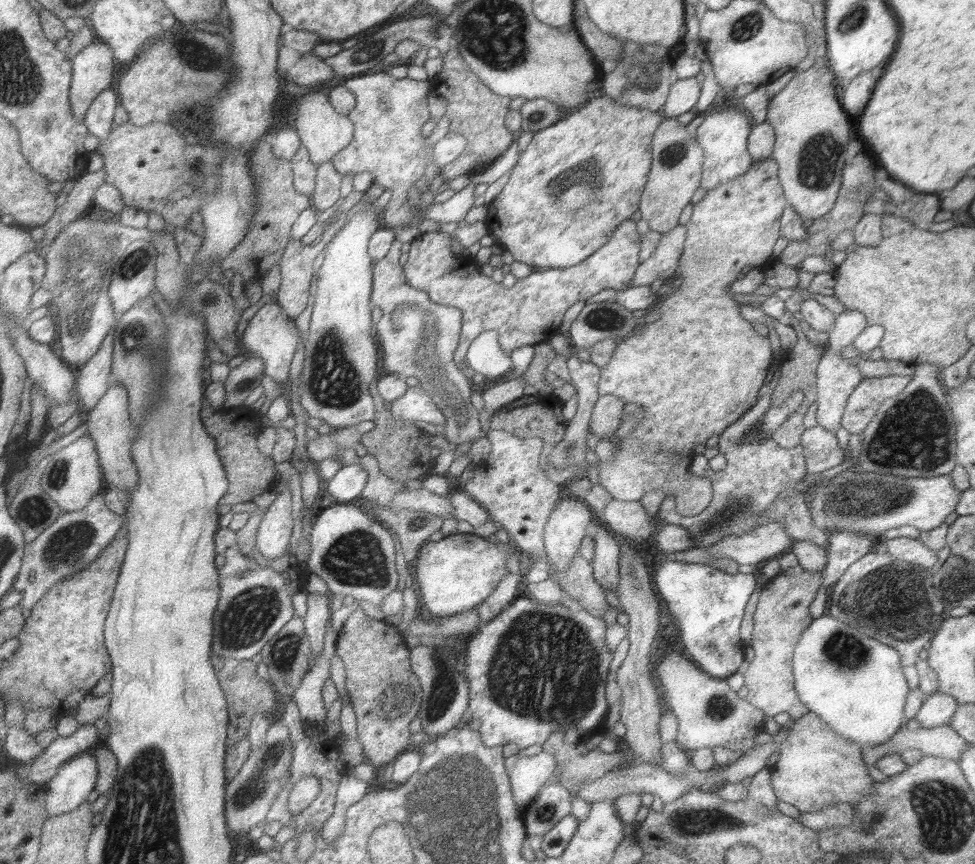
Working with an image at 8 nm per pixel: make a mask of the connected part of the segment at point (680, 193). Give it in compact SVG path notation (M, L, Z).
M663 118L663 122L657 126L653 138L651 138L651 170L645 184L645 190L641 194L639 212L641 220L649 224L649 230L667 234L671 228L677 226L677 218L685 204L689 204L693 192L697 186L701 186L701 166L703 166L703 148L697 144L697 140L685 132L681 124L677 124L677 118Z

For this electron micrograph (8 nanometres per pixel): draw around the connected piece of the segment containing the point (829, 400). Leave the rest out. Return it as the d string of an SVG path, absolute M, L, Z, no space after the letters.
M841 312L835 322L833 322L833 330L829 334L829 344L827 344L827 352L823 354L823 358L819 360L817 366L817 424L821 424L827 430L837 430L841 426L841 418L845 414L845 406L847 406L847 398L849 394L859 386L859 382L863 380L859 370L855 366L849 366L845 358L841 358L839 348L849 348L853 344L853 340L867 328L867 320L863 318L861 312Z

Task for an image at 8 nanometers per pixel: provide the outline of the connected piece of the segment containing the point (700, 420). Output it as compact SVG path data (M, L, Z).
M771 156L755 160L743 176L707 190L701 202L693 206L693 214L685 226L687 240L675 272L681 286L675 286L675 292L657 302L659 320L643 326L643 330L633 330L629 338L617 344L609 364L601 368L601 380L597 384L599 396L609 394L621 398L625 404L639 404L643 408L643 418L637 428L613 442L613 460L605 460L597 466L599 484L613 500L639 502L643 494L659 492L663 498L673 498L677 512L685 518L697 516L711 504L711 480L691 472L695 446L707 444L709 438L719 438L723 430L739 422L751 410L775 356L769 338L757 336L753 324L741 318L741 304L735 302L729 286L737 280L743 266L757 268L773 254L773 246L781 238L781 214L785 206L787 198L779 182L779 166Z

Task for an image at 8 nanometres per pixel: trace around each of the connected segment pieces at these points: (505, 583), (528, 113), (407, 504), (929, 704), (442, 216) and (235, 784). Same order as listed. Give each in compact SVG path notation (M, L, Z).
M505 574L501 578L501 582L497 584L497 588L477 606L479 618L483 624L491 622L493 618L497 618L497 614L501 614L507 606L513 604L513 600L517 596L521 596L521 576L519 574Z
M547 98L527 100L521 106L521 128L519 128L519 132L545 130L545 128L557 124L565 116L567 116L567 112L559 106L553 106Z
M401 488L393 500L385 506L387 510L391 512L401 512L401 510L411 510L411 512L425 512L425 514L437 514L445 520L447 514L453 514L453 504L447 496L437 496L437 494L431 494L423 488L419 490L405 490Z
M935 692L935 694L929 694L929 696L923 698L923 706L915 714L915 718L919 720L923 730L925 728L937 728L941 724L949 724L951 722L957 706L959 704L949 694Z
M469 184L463 190L455 190L455 194L441 204L431 204L421 212L421 218L425 220L433 220L437 224L459 224L461 220L465 220L467 212L473 208L473 190L477 184Z
M273 720L271 728L267 730L265 742L249 752L239 772L225 786L225 824L227 830L231 832L231 838L249 836L249 828L261 826L261 822L267 820L267 812L273 800L287 784L291 770L291 756L293 756L293 744L289 738L289 730L281 722Z

